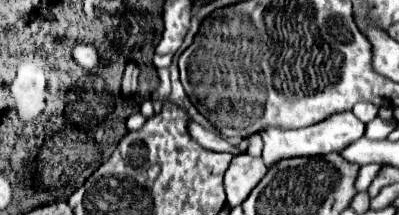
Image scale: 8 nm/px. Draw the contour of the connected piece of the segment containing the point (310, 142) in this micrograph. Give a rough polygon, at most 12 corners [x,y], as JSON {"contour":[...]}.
{"contour":[[350,111],[309,127],[268,127],[262,159],[342,151],[364,135]]}

